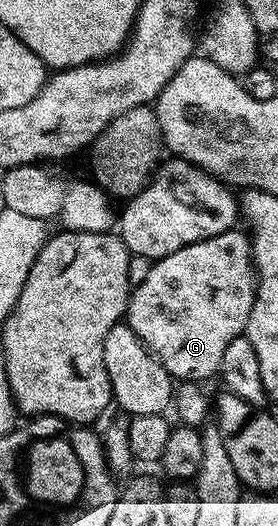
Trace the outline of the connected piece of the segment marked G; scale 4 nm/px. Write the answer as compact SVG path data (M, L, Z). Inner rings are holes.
M233 229L155 260L145 280L131 288L126 322L173 380L205 381L219 372L226 345L243 336L250 317L250 305L254 305L256 300L256 281L251 238L243 230Z

